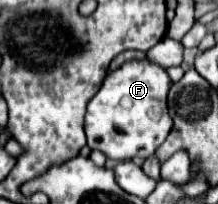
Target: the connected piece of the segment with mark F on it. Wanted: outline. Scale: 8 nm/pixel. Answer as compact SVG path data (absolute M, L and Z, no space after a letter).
M127 61L117 71L109 73L97 91L97 95L87 103L85 113L85 135L91 149L99 149L105 157L123 161L141 157L151 157L157 147L167 139L171 131L171 117L167 113L167 91L171 79L167 71L159 65L145 61Z

